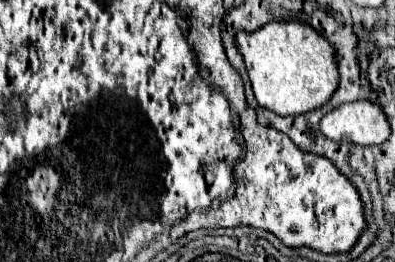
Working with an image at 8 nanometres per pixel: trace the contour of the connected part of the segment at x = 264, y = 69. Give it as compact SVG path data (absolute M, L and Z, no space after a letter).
M273 21L257 31L239 31L235 45L245 61L259 107L277 115L301 115L323 105L339 83L333 45L297 21Z

